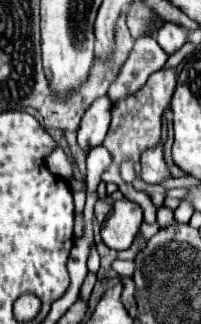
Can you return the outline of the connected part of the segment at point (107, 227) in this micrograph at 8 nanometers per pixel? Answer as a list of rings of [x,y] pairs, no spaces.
[[[118,200],[102,224],[102,240],[112,250],[128,250],[138,234],[140,224],[140,206],[130,200]]]

